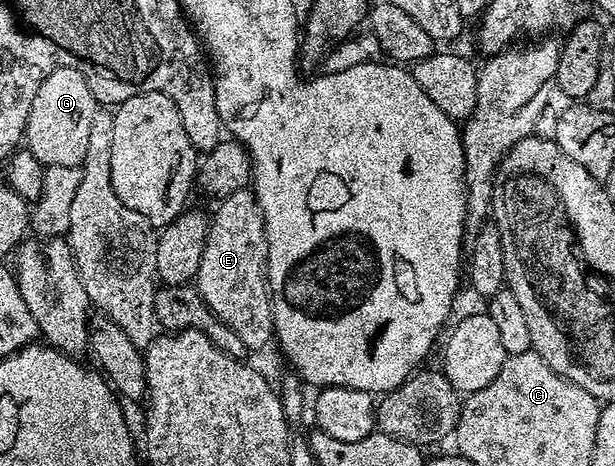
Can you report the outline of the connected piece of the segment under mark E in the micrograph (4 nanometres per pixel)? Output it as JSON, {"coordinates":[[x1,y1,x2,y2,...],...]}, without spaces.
{"coordinates":[[251,190,236,191,219,200,216,212,211,212,208,235,204,239,202,261,196,274,194,285,200,290,204,303,217,319,227,327,234,329,242,337,242,345,249,352,260,351,268,342,273,342,272,330,272,296,268,289,266,272,268,270,268,242,264,232,264,218,256,197]]}

